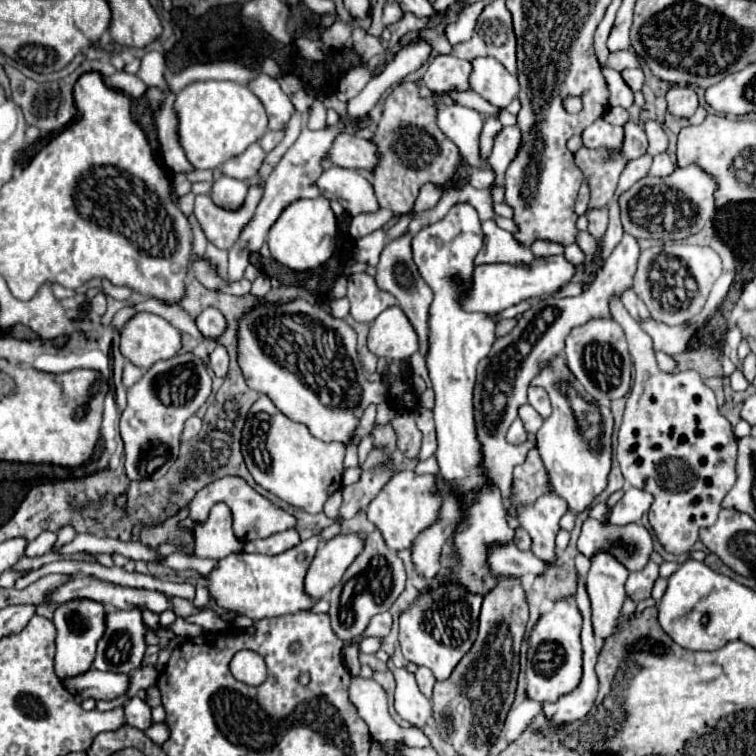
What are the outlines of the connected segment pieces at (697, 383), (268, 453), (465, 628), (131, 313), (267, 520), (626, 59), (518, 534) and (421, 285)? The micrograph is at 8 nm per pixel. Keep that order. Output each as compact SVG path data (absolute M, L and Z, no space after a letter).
M611 301L613 319L623 327L629 353L635 365L635 385L629 393L627 407L623 413L623 423L619 429L619 445L617 445L617 459L621 463L621 471L625 481L631 487L649 491L655 501L649 509L649 523L669 553L681 555L689 553L691 547L699 539L699 529L711 527L717 521L721 511L721 501L727 491L733 487L735 475L735 459L737 459L737 437L733 435L731 423L719 413L715 393L703 383L697 371L685 373L663 373L657 367L655 351L651 347L651 337L643 333L639 323L623 309L621 301Z
M261 395L253 403L253 407L247 415L247 421L245 421L245 427L243 427L243 437L241 437L241 451L243 451L245 465L247 465L249 473L253 475L253 479L261 487L265 487L273 495L281 497L283 501L287 501L287 503L291 503L291 505L307 511L307 513L323 511L323 505L329 499L329 495L333 495L335 491L341 489L345 445L319 441L317 437L313 437L309 433L309 429L303 423L295 423L287 415L283 415L267 395Z
M443 585L419 595L399 619L399 643L403 657L415 665L429 667L437 681L445 681L475 643L479 629L479 609L481 597L469 595L457 585Z
M127 305L127 307L123 307L121 311L117 311L117 315L113 317L113 327L115 329L121 329L131 317L135 317L135 313L139 313L133 305Z
M221 477L219 481L211 481L209 485L205 485L201 491L195 493L193 501L189 503L189 517L199 523L199 521L207 521L211 509L215 503L227 503L227 507L231 509L231 517L233 517L233 529L235 535L241 541L253 541L253 539L261 539L261 537L269 537L275 533L281 533L285 529L291 529L297 525L297 517L287 513L285 509L277 507L275 503L271 503L267 497L259 495L247 481L243 481L241 477Z
M617 51L617 53L609 53L605 65L615 71L623 71L623 69L641 67L641 61L639 61L639 57L635 57L633 51Z
M517 529L515 531L515 547L517 549L521 549L521 551L529 551L531 549L531 537L529 537L529 533L527 531L523 531L523 529Z
M409 233L401 235L395 241L389 241L383 247L381 261L377 263L375 281L381 291L387 291L397 299L399 307L403 309L403 313L407 315L407 319L411 321L411 325L419 337L419 353L427 355L427 309L431 307L431 287L419 277L419 271L411 259L411 235Z

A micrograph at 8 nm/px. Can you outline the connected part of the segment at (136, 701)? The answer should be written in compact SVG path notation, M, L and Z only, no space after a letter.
M131 697L131 701L125 703L125 723L135 729L145 731L147 727L153 725L151 707L145 701L141 701L139 697Z

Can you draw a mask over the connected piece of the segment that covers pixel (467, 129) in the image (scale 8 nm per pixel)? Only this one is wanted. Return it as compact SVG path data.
M439 105L437 125L459 147L459 153L471 167L487 167L487 161L479 155L479 137L483 129L481 113L463 105Z

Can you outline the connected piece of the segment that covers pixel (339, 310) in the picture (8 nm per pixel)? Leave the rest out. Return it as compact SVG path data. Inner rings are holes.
M343 297L343 299L335 299L335 301L329 301L331 303L331 309L333 309L333 315L337 319L345 319L349 315L349 301Z

